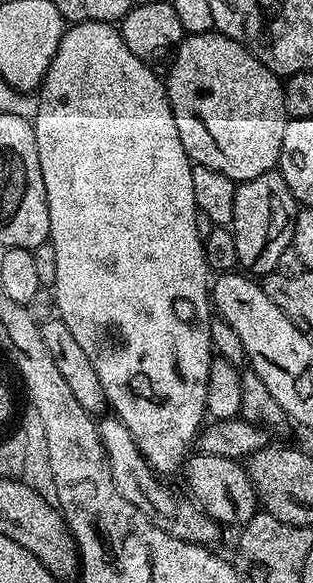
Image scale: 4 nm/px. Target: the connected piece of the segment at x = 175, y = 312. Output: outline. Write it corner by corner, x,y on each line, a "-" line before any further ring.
76,22
68,25
53,56
53,64
49,64
49,72
37,91
39,111
33,125
49,204
49,241
57,252
57,276
53,287
55,306
59,309
56,310
57,316
65,328
73,332
73,340
81,344
85,356
89,356
89,364
93,364
103,385
107,406
115,409
112,411
125,424
125,428
129,428
137,448
151,469
163,475
188,461
193,443
205,422
209,368
213,357
210,338
213,306
209,301
209,271
203,255
204,235
201,230
199,234
201,215
193,200
193,163
185,152
185,144
181,144
181,136
177,136
177,120
173,120
173,108
169,104
164,79
160,75
158,78
151,70
154,69
148,63
129,52
129,44
125,44
122,29
118,25
109,22

